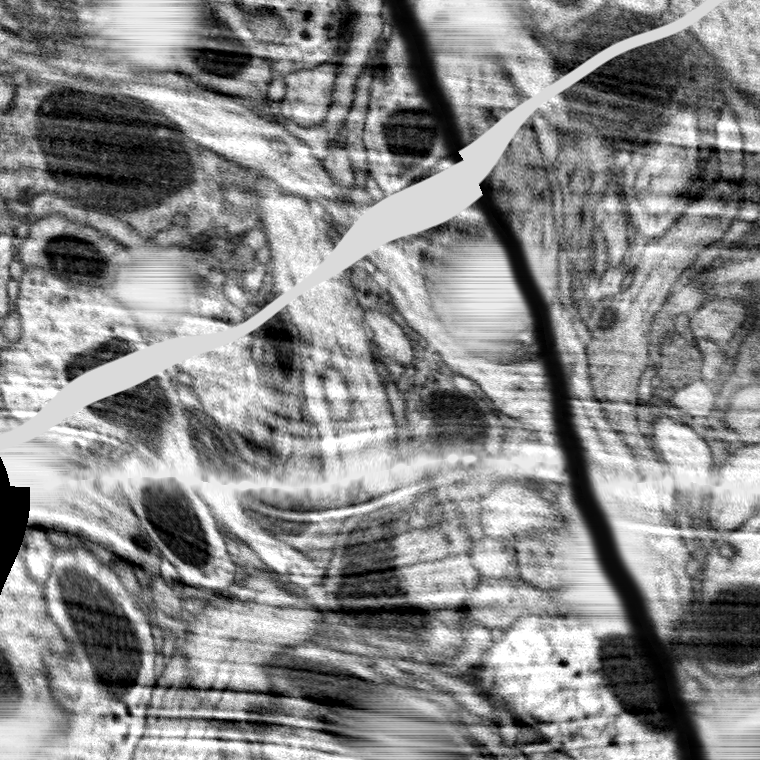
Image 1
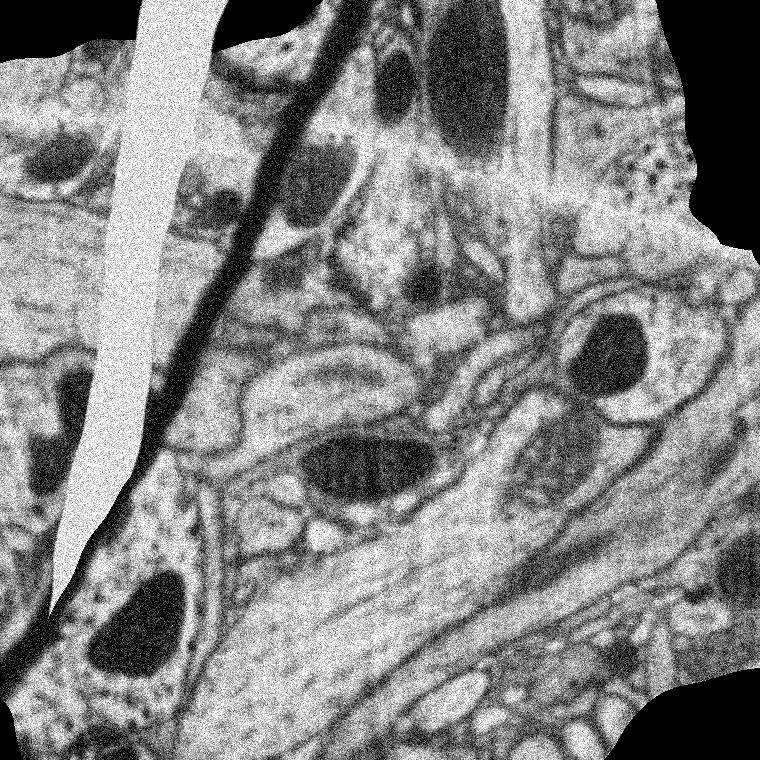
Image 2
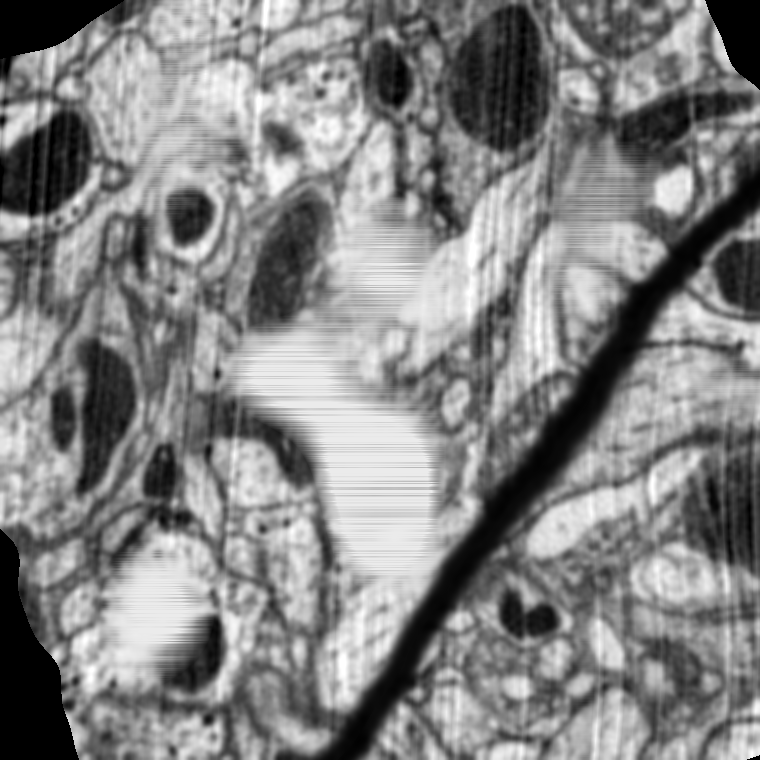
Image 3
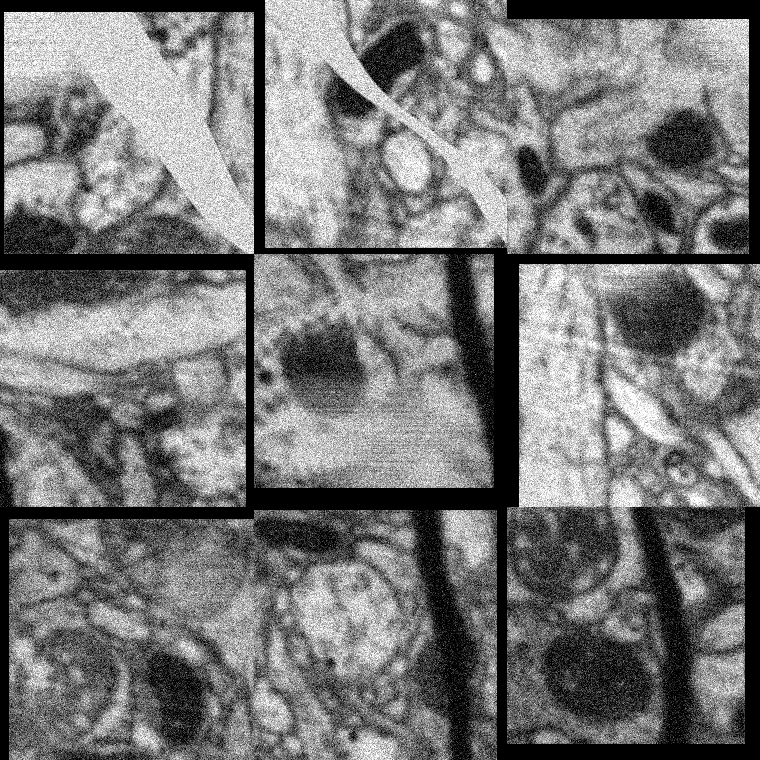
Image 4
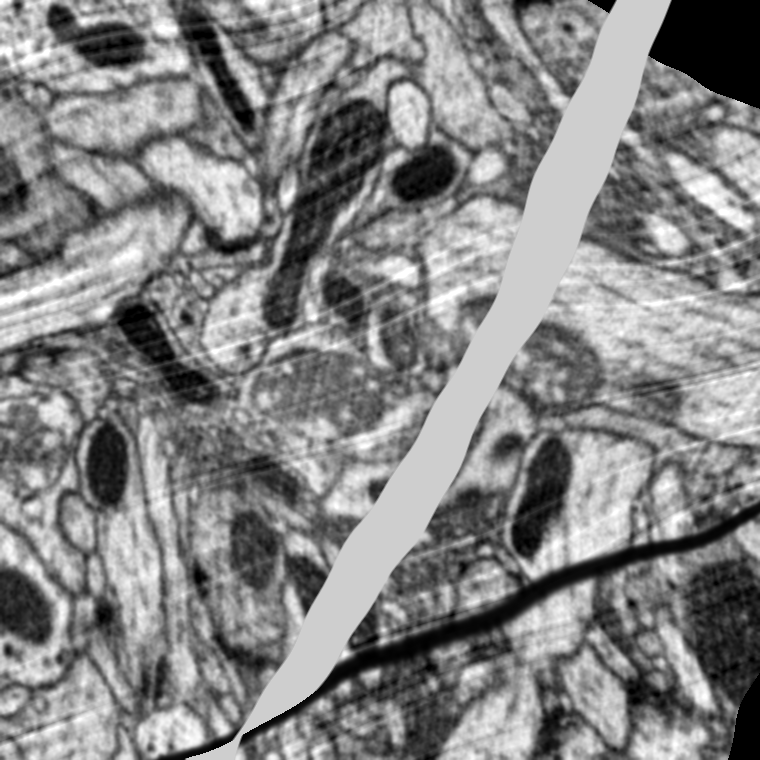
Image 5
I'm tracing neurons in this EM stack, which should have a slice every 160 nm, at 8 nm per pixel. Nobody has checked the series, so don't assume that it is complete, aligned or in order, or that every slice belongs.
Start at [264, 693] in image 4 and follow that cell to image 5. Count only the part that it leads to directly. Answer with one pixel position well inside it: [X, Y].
[164, 738]

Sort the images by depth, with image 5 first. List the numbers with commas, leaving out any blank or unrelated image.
5, 4, 3, 1, 2

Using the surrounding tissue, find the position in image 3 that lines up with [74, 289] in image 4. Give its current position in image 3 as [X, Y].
[293, 456]

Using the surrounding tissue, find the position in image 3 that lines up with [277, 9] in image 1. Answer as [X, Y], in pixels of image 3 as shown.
[689, 190]

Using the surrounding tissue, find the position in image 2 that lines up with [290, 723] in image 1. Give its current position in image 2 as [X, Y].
[18, 348]

